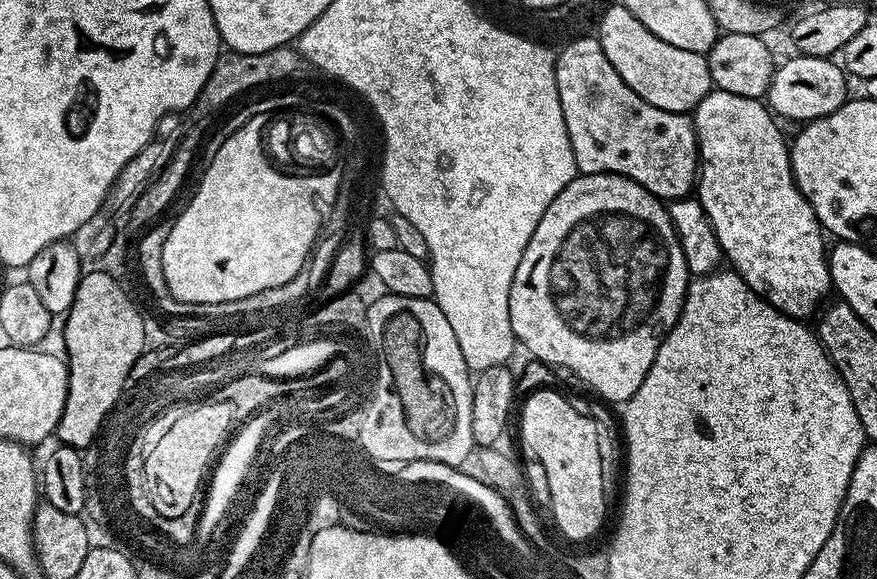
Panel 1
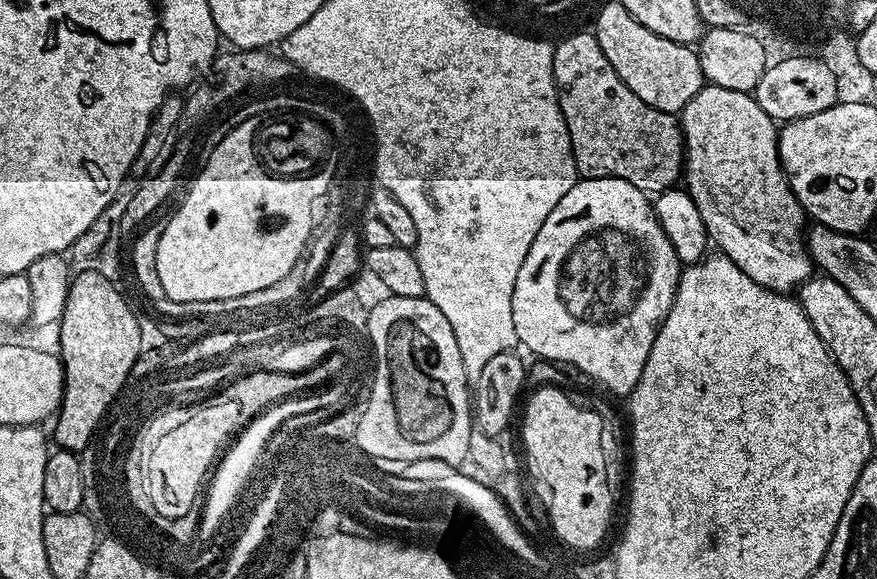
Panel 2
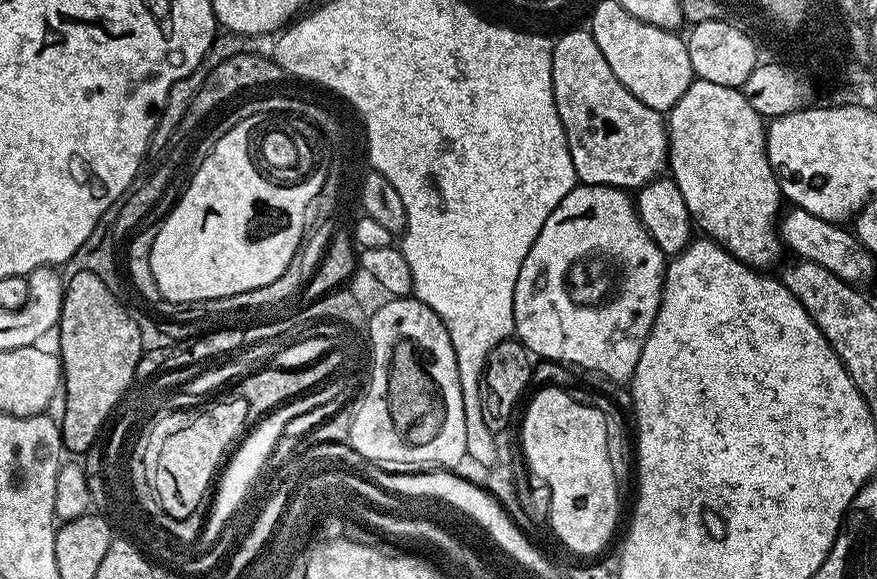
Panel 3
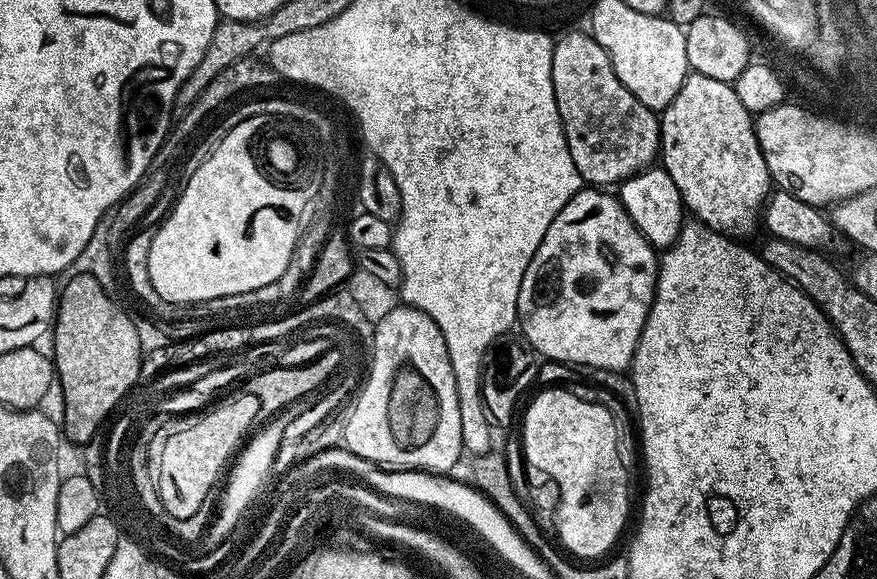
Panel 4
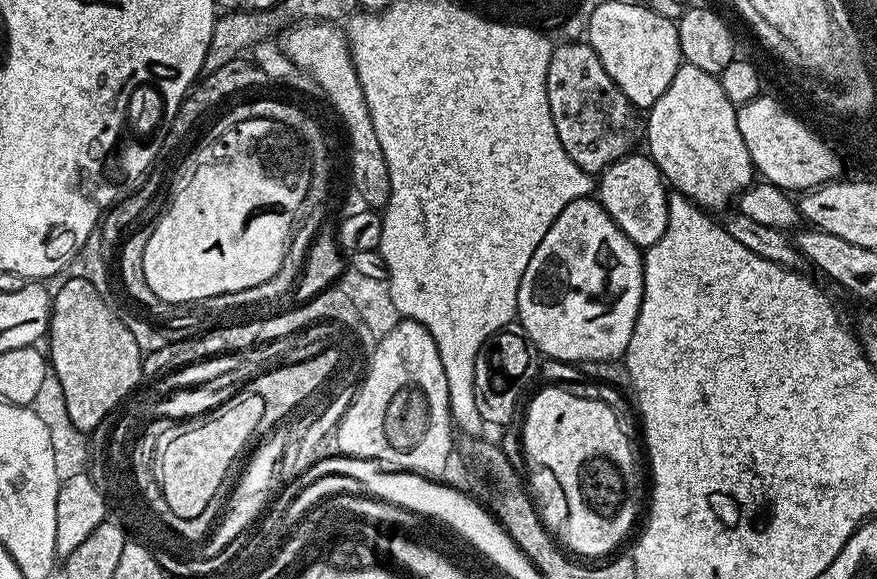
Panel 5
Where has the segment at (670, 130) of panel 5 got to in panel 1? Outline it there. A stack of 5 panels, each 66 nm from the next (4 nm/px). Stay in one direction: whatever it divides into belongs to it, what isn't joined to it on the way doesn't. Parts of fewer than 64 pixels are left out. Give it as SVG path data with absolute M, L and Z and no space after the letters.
M713 90L694 109L698 153L698 199L727 261L763 300L797 318L815 317L833 291L825 233L810 202L798 190L792 173L790 144L780 133L777 117L760 100Z

